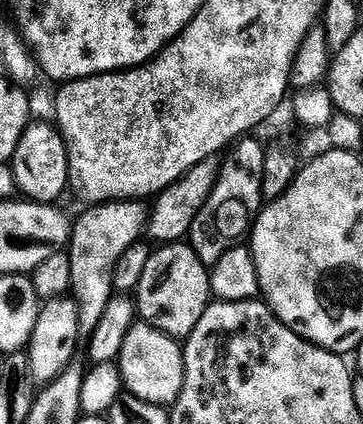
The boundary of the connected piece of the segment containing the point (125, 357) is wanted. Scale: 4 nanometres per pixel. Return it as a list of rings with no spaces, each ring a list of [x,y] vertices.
[[[137,321],[123,341],[119,356],[119,370],[124,390],[130,396],[149,402],[151,405],[172,408],[185,380],[185,353],[182,344],[169,335],[164,335],[150,323]]]

